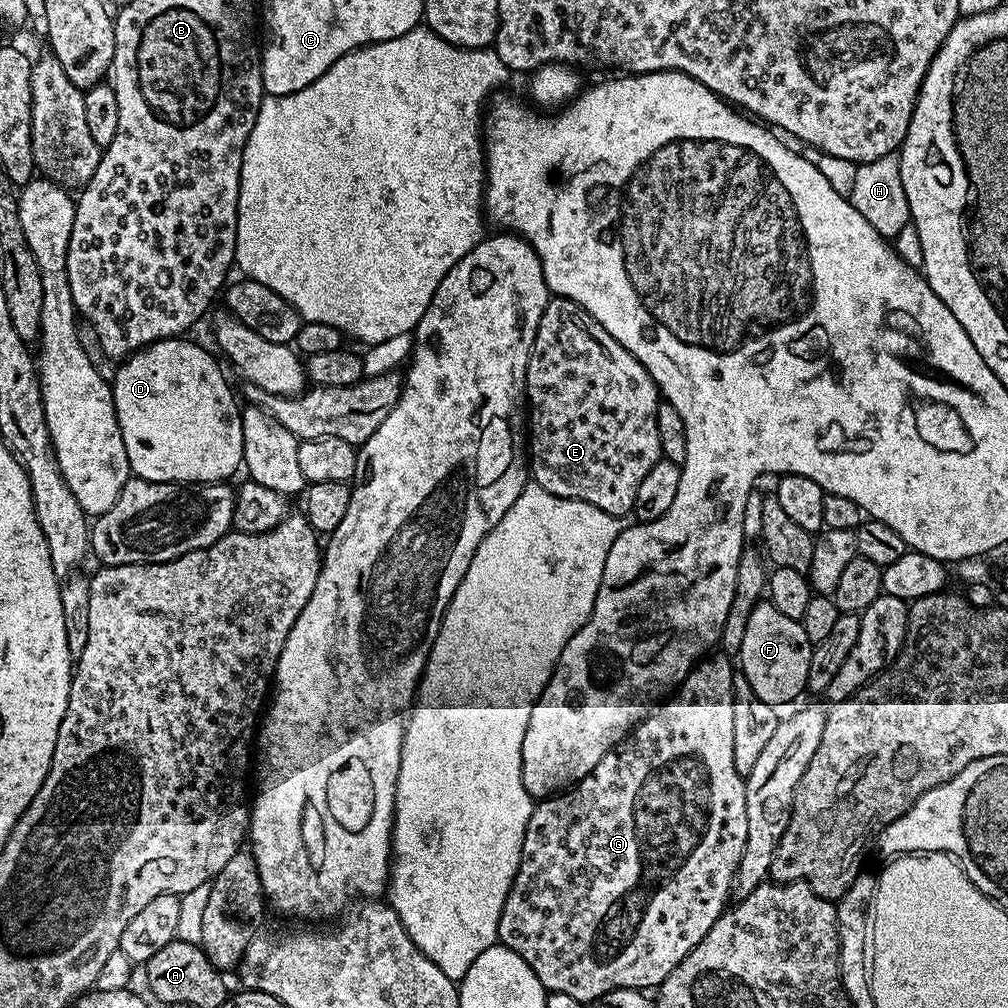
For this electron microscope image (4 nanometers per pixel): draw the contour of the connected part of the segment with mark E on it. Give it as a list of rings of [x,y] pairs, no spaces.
[[[552,296],[546,310],[542,310],[542,318],[538,322],[538,334],[534,334],[534,346],[530,350],[530,358],[526,366],[524,390],[527,411],[528,408],[532,411],[532,417],[527,417],[526,420],[527,427],[530,429],[531,479],[546,490],[550,490],[550,494],[555,496],[590,502],[590,506],[598,506],[598,510],[606,510],[606,514],[627,517],[634,506],[634,498],[638,495],[638,486],[642,486],[642,478],[646,478],[646,474],[650,474],[650,469],[662,459],[658,442],[658,406],[662,403],[662,397],[656,388],[654,378],[650,378],[646,366],[642,366],[642,362],[638,362],[638,358],[634,358],[634,354],[630,354],[626,346],[610,338],[610,334],[606,334],[606,330],[602,330],[600,323],[585,308],[578,306],[578,302],[565,296]]]

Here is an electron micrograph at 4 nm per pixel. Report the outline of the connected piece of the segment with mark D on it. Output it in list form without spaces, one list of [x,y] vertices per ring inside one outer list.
[[[173,338],[139,348],[117,367],[120,369],[116,377],[110,380],[114,410],[126,446],[128,467],[135,479],[155,484],[214,484],[231,481],[231,476],[241,471],[242,408],[236,405],[236,396],[220,369],[221,361],[217,360],[202,345],[191,344],[188,338]]]

